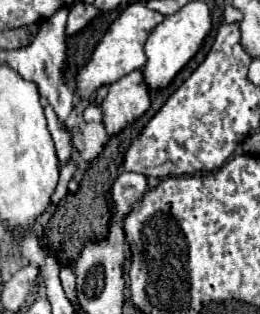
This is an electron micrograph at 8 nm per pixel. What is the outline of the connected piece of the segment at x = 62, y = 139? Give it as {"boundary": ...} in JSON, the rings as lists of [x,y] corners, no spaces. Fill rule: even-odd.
{"boundary":[[[47,105],[45,107],[45,117],[47,117],[47,125],[49,125],[49,133],[53,137],[55,143],[55,151],[59,157],[61,167],[65,167],[71,161],[71,131],[63,127],[63,123],[59,123],[59,117],[55,115],[53,107]]]}

